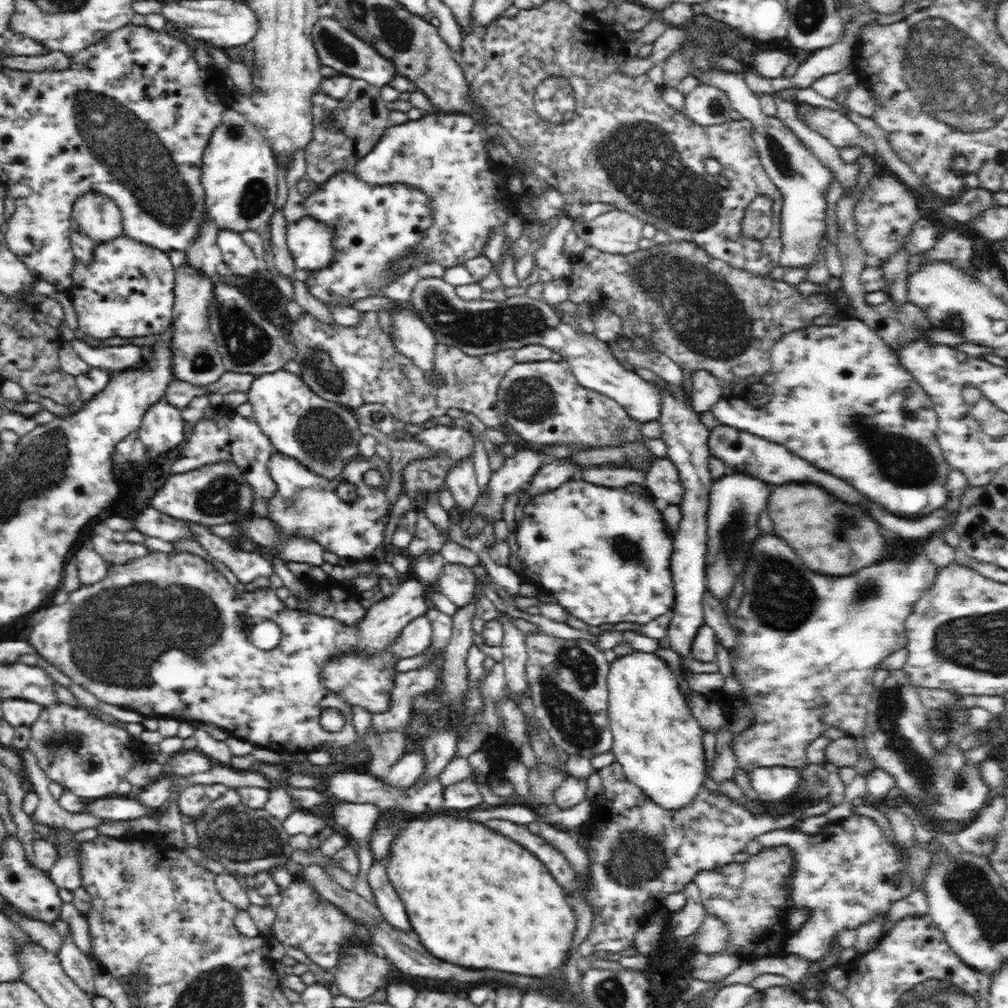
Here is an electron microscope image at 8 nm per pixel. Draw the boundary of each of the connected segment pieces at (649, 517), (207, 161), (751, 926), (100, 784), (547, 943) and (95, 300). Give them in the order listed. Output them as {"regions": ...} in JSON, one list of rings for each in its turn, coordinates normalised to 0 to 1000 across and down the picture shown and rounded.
{"regions":[[[[565,474],[550,486],[545,486],[536,492],[532,491],[516,504],[512,520],[512,539],[515,543],[513,552],[517,565],[525,569],[525,573],[536,583],[536,586],[546,589],[560,604],[586,620],[605,617],[624,617],[638,620],[656,609],[664,608],[667,603],[667,593],[669,593],[664,566],[665,548],[668,544],[667,533],[659,526],[655,507],[647,501],[647,497],[643,497],[639,491],[635,491],[635,488],[637,485],[631,482],[612,485],[611,483],[593,482],[577,474]]],[[[228,107],[222,112],[201,153],[199,178],[203,187],[205,211],[216,225],[240,230],[255,229],[264,224],[268,212],[274,208],[274,162],[271,147],[265,137],[243,115]]],[[[776,839],[757,840],[751,847],[742,849],[740,855],[720,855],[707,861],[698,861],[691,864],[686,871],[694,886],[701,905],[709,907],[714,913],[720,916],[724,922],[725,934],[721,944],[734,946],[738,951],[753,951],[760,948],[767,948],[774,944],[777,923],[774,918],[780,915],[780,908],[783,906],[782,879],[785,871],[787,849],[785,841]]],[[[58,697],[57,699],[51,699],[48,702],[43,702],[40,710],[36,713],[36,716],[31,718],[31,730],[32,732],[30,732],[29,735],[30,743],[36,747],[36,753],[38,754],[40,763],[44,766],[44,768],[46,768],[49,775],[58,776],[63,783],[68,783],[71,787],[75,788],[75,790],[80,790],[83,794],[116,790],[117,780],[124,774],[125,766],[129,763],[130,751],[132,748],[137,748],[131,746],[131,735],[133,732],[128,729],[127,725],[123,724],[123,722],[117,722],[117,719],[114,719],[113,717],[101,715],[83,702],[70,701],[69,699],[63,697]]],[[[427,812],[427,813],[411,813],[403,819],[403,823],[397,825],[397,829],[391,833],[389,837],[389,851],[384,855],[384,869],[389,873],[393,885],[397,887],[397,891],[401,893],[403,901],[405,901],[405,909],[407,915],[413,923],[413,927],[417,929],[419,937],[435,950],[440,950],[448,956],[454,958],[462,958],[462,960],[490,960],[490,962],[498,962],[498,964],[508,964],[508,966],[524,966],[524,968],[544,968],[547,974],[558,976],[560,984],[563,984],[563,975],[560,972],[560,960],[563,956],[563,946],[569,935],[569,925],[571,925],[571,909],[567,899],[563,897],[563,891],[558,883],[558,879],[552,875],[552,871],[546,867],[546,863],[542,861],[542,857],[538,853],[534,853],[528,845],[520,843],[516,837],[512,837],[510,833],[484,823],[482,819],[474,817],[474,815],[464,815],[458,812]]],[[[121,231],[105,238],[91,238],[89,254],[87,259],[74,254],[68,273],[68,286],[62,289],[71,301],[78,328],[88,336],[97,338],[113,334],[139,335],[162,331],[172,319],[177,270],[171,264],[167,250]]]]}

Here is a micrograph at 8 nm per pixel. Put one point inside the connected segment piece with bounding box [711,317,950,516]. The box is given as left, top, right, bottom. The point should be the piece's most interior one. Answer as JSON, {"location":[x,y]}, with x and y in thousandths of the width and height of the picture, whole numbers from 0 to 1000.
{"location":[836,398]}

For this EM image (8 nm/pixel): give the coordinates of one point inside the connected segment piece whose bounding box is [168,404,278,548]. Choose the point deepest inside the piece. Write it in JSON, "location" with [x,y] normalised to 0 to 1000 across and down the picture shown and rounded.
{"location":[223,432]}

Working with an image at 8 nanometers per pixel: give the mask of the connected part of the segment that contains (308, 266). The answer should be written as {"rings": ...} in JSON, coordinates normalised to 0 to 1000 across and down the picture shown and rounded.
{"rings":[[[308,215],[294,216],[284,222],[284,244],[294,268],[310,269],[328,260],[329,229]]]}

